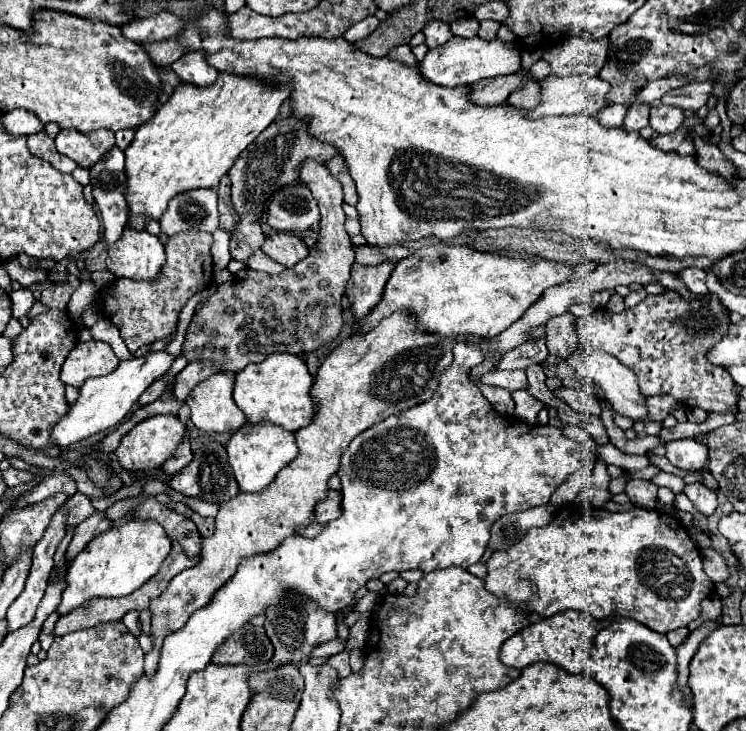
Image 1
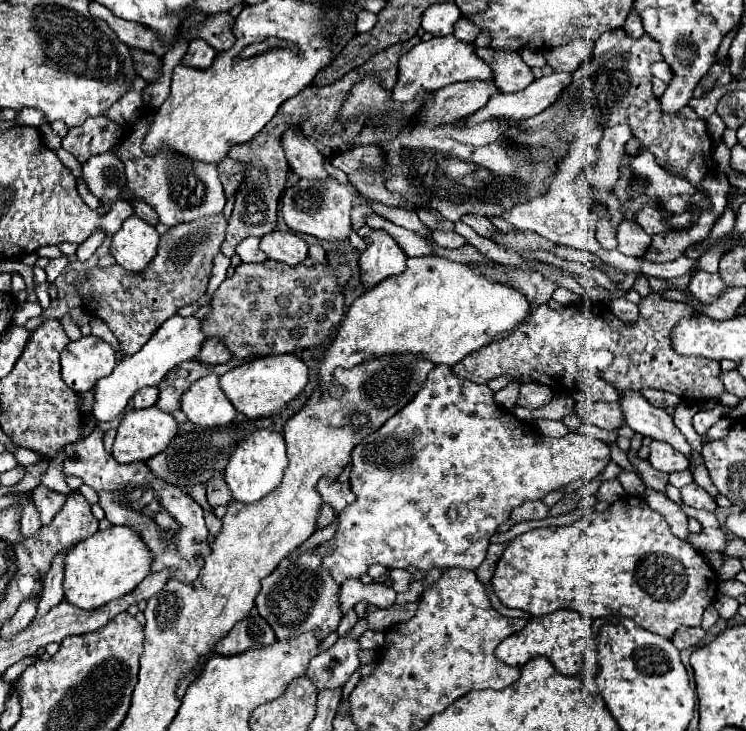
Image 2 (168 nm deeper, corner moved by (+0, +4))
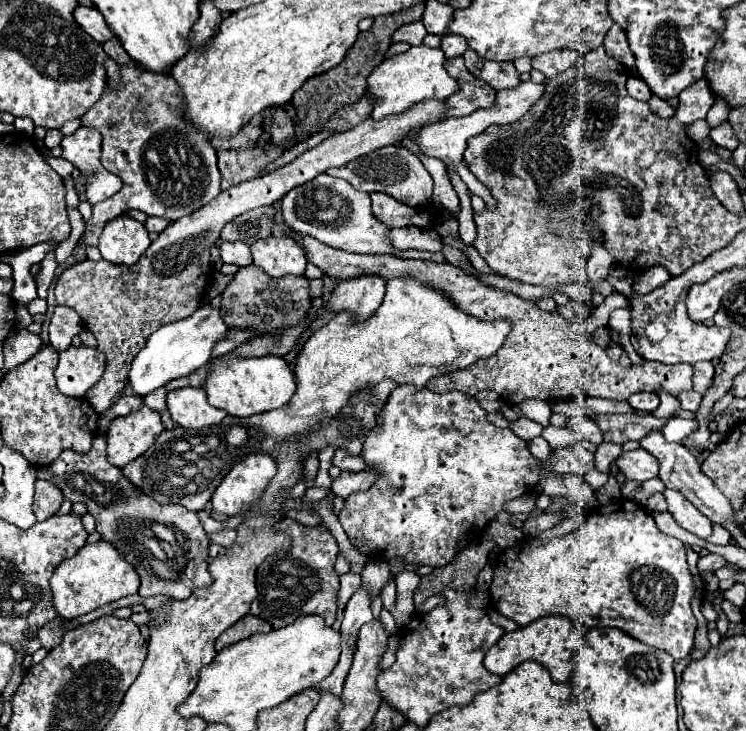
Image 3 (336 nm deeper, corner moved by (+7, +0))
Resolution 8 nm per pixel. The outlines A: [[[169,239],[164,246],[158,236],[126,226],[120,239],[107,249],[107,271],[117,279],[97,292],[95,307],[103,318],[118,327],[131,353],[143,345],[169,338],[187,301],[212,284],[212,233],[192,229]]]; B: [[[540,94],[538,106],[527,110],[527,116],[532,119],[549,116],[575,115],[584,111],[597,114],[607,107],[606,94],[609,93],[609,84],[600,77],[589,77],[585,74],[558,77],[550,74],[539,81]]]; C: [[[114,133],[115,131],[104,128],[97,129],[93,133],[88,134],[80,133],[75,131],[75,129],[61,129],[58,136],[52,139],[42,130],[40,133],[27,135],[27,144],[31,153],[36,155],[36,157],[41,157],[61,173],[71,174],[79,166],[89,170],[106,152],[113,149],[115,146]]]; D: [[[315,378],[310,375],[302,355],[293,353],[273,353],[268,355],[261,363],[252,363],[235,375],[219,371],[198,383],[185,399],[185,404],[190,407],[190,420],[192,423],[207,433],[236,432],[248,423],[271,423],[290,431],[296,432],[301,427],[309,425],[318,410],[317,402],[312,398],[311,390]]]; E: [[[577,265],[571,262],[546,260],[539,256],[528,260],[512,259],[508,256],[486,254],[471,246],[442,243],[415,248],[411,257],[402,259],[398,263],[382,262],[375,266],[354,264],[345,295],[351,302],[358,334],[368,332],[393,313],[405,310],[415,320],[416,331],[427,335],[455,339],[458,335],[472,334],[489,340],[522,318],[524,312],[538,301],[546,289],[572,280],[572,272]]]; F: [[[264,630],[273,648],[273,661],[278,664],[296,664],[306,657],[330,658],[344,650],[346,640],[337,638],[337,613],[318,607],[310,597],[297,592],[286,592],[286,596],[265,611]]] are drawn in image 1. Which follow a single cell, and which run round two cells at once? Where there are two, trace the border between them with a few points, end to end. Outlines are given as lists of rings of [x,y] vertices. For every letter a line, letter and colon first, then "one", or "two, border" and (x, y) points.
A: two, border (165, 246), (165, 260), (156, 276), (150, 280), (141, 281), (127, 277), (117, 278)
B: one
C: two, border (55, 139), (55, 147), (78, 166)
D: two, border (233, 375), (231, 396), (247, 421)
E: two, border (395, 263), (383, 286), (377, 303), (368, 314), (356, 320)
F: two, border (337, 638), (321, 642), (311, 651), (311, 655)

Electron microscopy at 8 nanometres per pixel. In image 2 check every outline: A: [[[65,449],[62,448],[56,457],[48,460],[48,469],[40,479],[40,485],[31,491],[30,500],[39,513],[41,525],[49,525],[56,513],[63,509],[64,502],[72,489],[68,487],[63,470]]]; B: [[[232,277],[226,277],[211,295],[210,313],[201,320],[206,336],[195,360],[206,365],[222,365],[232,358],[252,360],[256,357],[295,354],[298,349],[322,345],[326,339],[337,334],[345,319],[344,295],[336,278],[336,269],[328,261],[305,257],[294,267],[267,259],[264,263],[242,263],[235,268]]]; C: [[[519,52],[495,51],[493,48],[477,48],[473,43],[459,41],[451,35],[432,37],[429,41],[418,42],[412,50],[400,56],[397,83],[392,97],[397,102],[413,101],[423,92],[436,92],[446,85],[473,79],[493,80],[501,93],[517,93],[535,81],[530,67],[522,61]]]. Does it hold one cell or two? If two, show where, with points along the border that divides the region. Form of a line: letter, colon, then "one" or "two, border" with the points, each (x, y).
A: two, border (40, 485), (58, 490), (66, 496)
B: two, border (206, 339), (216, 337), (232, 357)
C: two, border (477, 48), (477, 54), (492, 70), (493, 79)

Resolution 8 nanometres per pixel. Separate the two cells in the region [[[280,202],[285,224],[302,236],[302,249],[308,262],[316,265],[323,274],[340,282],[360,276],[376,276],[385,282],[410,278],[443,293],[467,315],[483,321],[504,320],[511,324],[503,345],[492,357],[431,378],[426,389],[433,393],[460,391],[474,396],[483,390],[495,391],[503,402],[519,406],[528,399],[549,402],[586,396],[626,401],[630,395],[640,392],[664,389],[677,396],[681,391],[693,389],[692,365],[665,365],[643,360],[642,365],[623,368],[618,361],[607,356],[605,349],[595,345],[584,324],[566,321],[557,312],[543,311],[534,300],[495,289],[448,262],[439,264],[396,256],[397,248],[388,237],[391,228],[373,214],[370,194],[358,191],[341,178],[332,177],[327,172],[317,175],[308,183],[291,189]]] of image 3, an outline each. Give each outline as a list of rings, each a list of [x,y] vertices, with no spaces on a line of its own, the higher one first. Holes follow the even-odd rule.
[[[317,175],[287,192],[280,200],[282,218],[292,231],[314,237],[320,243],[348,253],[396,256],[397,248],[388,237],[391,228],[375,217],[369,193],[360,192],[341,178]]]
[[[301,237],[302,249],[308,257],[308,262],[316,265],[323,274],[343,282],[346,279],[353,279],[360,276],[376,276],[385,282],[396,278],[410,278],[424,283],[428,287],[435,289],[435,292],[443,293],[448,299],[451,299],[457,309],[463,313],[476,317],[483,321],[504,320],[511,324],[511,331],[508,333],[505,341],[499,350],[492,357],[478,360],[475,364],[469,365],[464,369],[456,369],[442,375],[435,376],[426,384],[426,389],[433,393],[448,393],[450,391],[460,391],[465,395],[474,396],[479,391],[495,391],[503,402],[519,406],[528,399],[541,399],[541,401],[555,401],[555,399],[568,399],[579,397],[597,397],[604,399],[613,399],[614,401],[629,400],[629,396],[640,392],[657,392],[664,389],[670,395],[677,396],[681,391],[693,389],[693,366],[685,363],[677,365],[665,365],[655,361],[643,360],[642,365],[630,365],[623,368],[618,361],[612,361],[607,356],[605,349],[595,345],[591,333],[585,329],[585,325],[572,321],[566,321],[559,313],[550,313],[543,311],[535,304],[534,300],[528,300],[510,293],[486,285],[479,281],[474,274],[464,273],[463,270],[455,267],[448,262],[434,263],[434,261],[404,259],[393,255],[369,255],[348,253],[342,249],[328,247],[320,243],[314,237]]]

